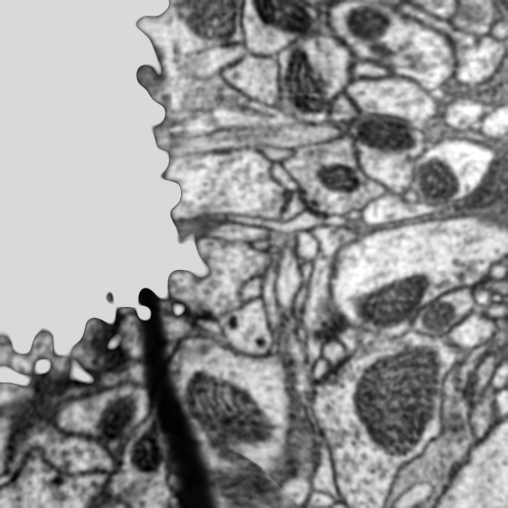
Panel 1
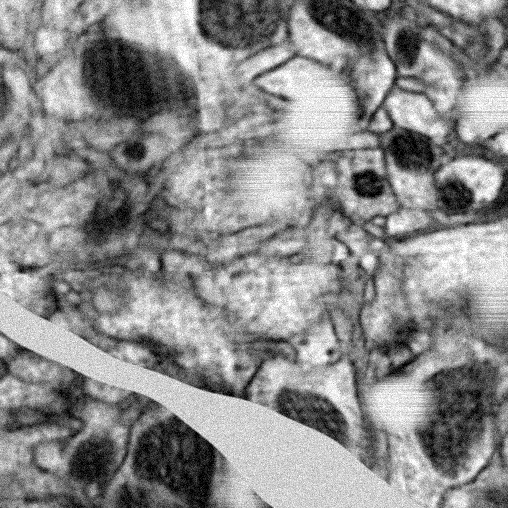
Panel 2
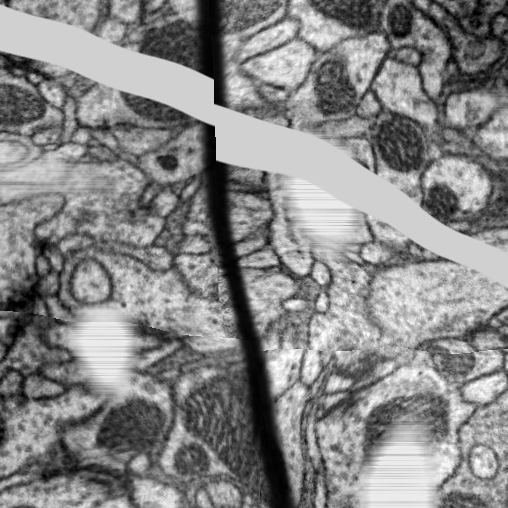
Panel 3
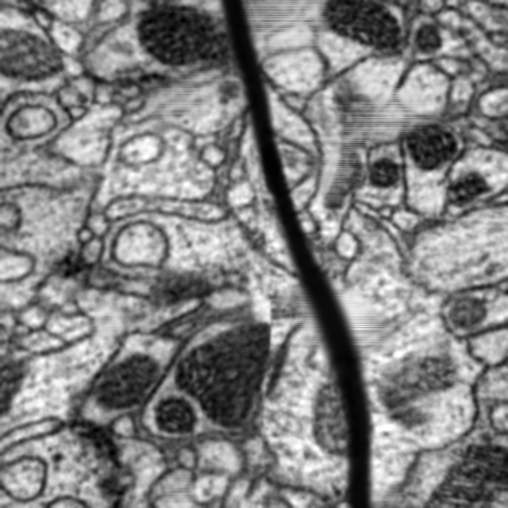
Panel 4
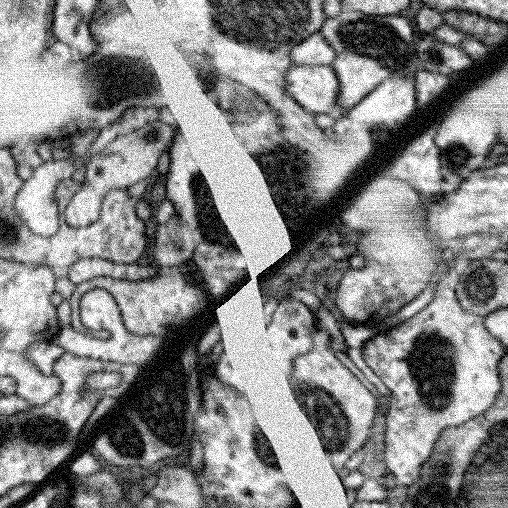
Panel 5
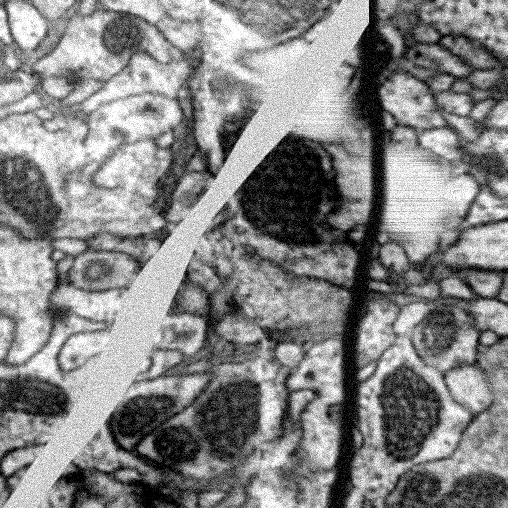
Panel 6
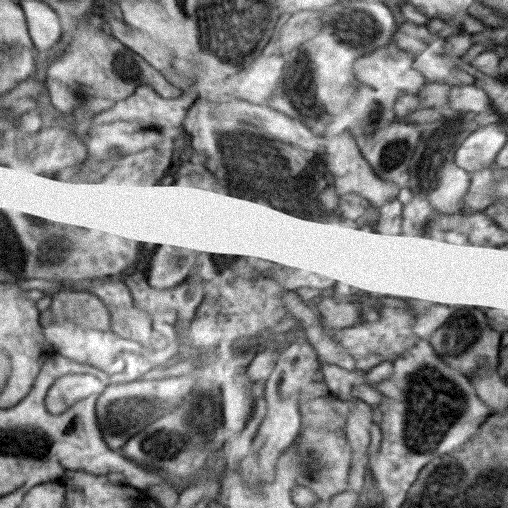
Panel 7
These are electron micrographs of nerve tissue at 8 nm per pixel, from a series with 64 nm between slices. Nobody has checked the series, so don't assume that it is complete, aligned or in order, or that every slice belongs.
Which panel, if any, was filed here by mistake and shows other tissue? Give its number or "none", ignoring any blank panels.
none

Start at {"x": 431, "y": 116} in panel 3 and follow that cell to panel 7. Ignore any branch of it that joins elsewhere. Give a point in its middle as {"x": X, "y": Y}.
{"x": 390, "y": 72}

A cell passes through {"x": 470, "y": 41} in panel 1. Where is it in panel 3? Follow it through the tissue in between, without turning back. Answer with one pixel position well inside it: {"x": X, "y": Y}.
{"x": 471, "y": 54}

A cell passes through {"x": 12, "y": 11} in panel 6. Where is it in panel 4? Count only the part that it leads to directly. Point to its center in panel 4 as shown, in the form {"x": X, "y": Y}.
{"x": 69, "y": 41}

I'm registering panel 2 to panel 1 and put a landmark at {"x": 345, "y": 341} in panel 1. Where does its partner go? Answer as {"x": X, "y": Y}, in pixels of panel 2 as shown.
{"x": 411, "y": 344}

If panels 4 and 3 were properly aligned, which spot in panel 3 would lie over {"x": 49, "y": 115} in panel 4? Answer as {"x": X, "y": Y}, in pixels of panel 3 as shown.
{"x": 26, "y": 148}

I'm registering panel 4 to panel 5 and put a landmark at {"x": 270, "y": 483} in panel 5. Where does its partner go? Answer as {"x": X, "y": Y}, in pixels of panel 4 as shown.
{"x": 328, "y": 468}

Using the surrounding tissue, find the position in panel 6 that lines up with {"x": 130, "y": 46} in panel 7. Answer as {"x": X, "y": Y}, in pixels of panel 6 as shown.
{"x": 126, "y": 10}

